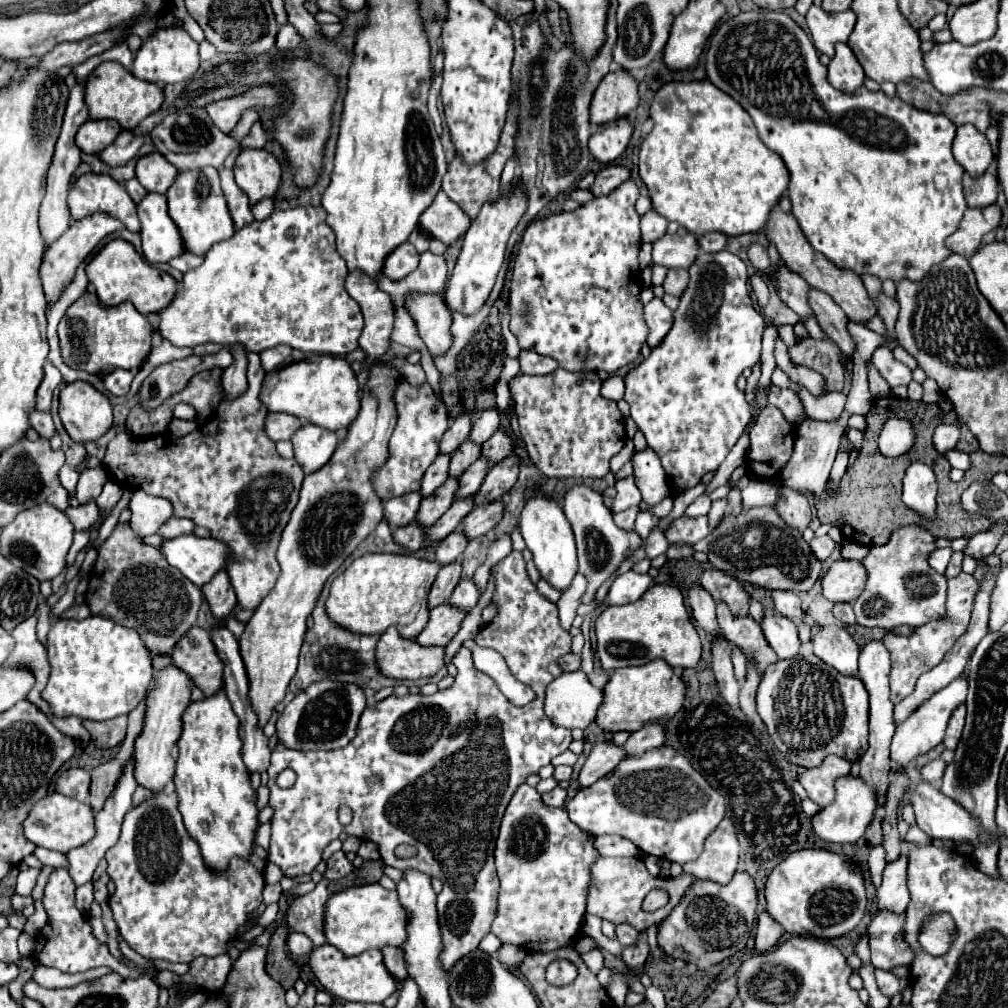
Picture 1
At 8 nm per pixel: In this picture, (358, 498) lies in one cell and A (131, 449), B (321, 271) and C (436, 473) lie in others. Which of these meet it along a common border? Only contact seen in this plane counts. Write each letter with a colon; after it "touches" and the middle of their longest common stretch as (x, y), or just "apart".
A: touches (279, 543)
B: apart
C: apart

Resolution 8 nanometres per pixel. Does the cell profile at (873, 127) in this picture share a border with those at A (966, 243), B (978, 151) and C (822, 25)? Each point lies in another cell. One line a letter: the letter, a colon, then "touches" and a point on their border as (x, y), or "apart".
A: touches (954, 232)
B: touches (952, 152)
C: touches (813, 43)

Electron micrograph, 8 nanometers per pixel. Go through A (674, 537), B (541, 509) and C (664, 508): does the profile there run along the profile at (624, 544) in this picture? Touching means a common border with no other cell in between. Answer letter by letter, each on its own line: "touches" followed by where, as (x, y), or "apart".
A: apart
B: touches (573, 535)
C: apart

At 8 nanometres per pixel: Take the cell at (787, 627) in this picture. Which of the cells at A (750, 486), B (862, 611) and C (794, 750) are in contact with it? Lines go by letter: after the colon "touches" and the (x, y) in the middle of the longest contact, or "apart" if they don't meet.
A: apart
B: apart
C: touches (788, 659)

